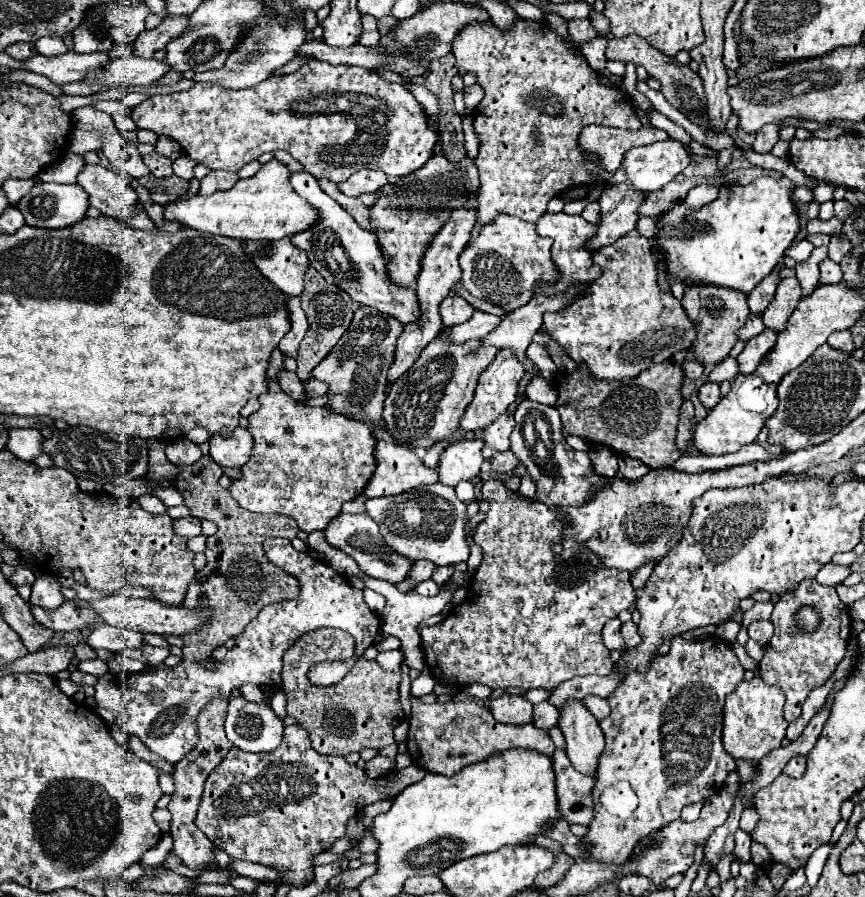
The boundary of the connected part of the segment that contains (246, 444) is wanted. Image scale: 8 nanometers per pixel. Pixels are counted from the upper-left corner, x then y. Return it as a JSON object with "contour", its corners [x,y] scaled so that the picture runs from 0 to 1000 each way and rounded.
{"contour":[[[274,476],[269,480],[269,487],[255,487],[255,485],[246,485],[244,492],[244,509],[249,516],[253,516],[255,521],[281,521],[290,507],[292,501],[292,489],[290,483],[286,478]]]}

